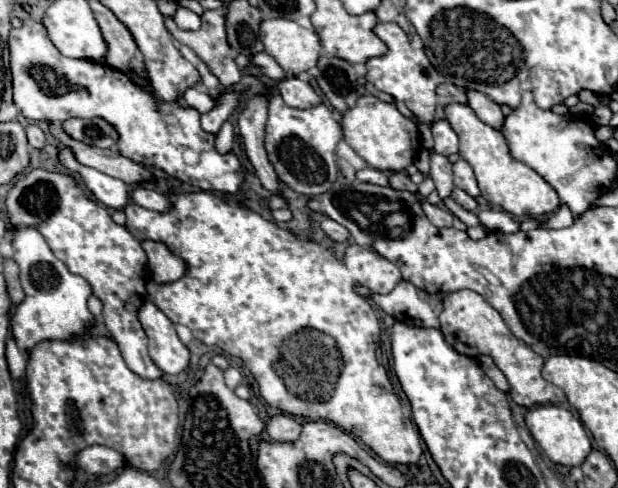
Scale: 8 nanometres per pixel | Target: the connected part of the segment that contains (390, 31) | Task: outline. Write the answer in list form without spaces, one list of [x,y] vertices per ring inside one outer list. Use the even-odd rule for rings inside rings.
[[[379,22],[373,28],[373,34],[383,40],[387,44],[387,52],[379,58],[369,58],[365,62],[367,66],[367,82],[371,82],[379,92],[387,92],[391,94],[397,102],[403,102],[413,116],[417,116],[419,120],[419,132],[421,132],[421,144],[423,148],[431,150],[433,148],[433,136],[431,136],[431,124],[435,118],[435,108],[437,108],[437,94],[435,88],[443,82],[443,78],[439,76],[439,72],[431,66],[431,62],[427,60],[423,50],[415,50],[409,44],[407,34],[399,28],[399,24],[393,22]]]

